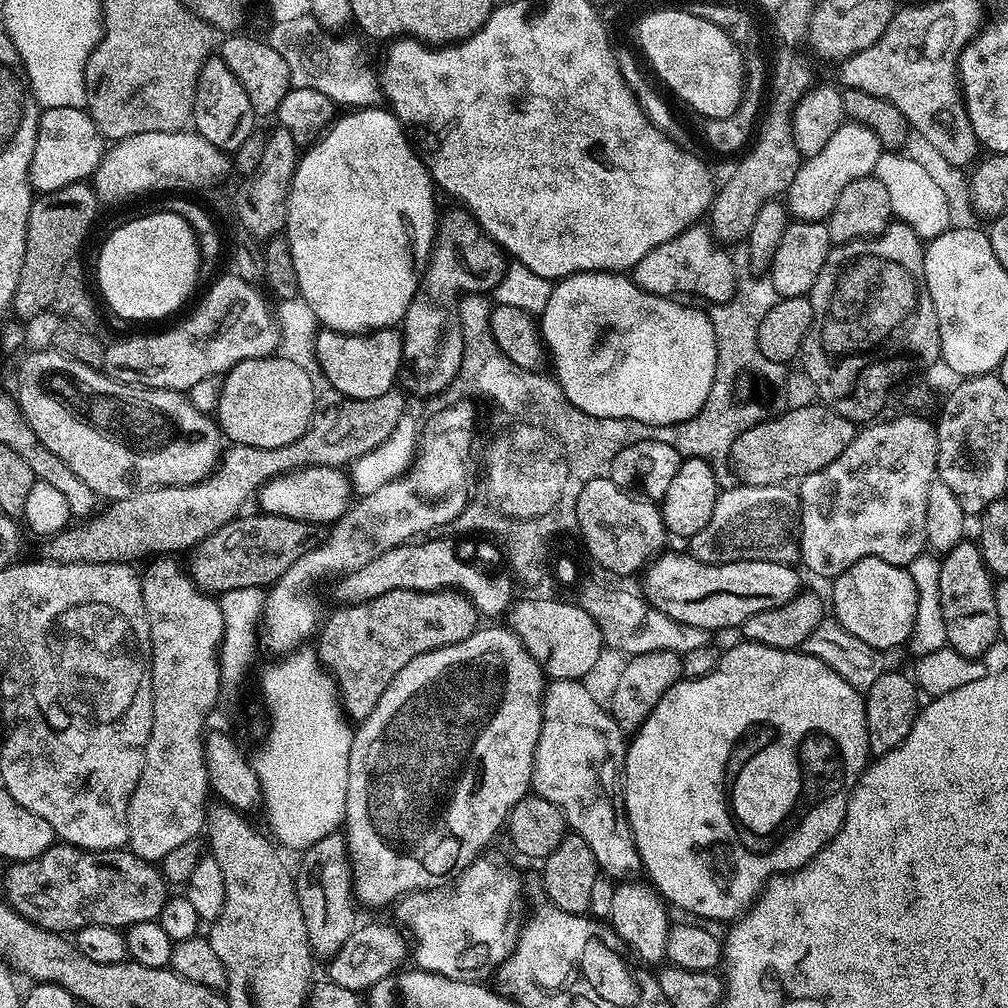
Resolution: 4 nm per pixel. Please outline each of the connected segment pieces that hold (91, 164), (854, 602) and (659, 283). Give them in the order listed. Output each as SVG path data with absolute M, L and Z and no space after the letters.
M58 106L43 109L36 131L34 158L30 162L28 181L40 194L87 181L100 165L105 151L105 137L101 136L98 126L84 108Z
M867 556L854 562L854 566L835 577L831 584L831 615L846 630L850 630L854 638L862 638L866 646L881 650L896 648L899 644L900 647L907 645L918 614L918 590L907 567Z
M697 222L682 234L670 238L670 242L654 246L654 250L650 250L650 254L646 254L631 269L630 279L642 290L655 296L676 298L681 295L679 292L689 292L692 296L708 300L709 305L727 303L738 292L736 264L731 254L724 249L727 247L717 239L713 229L705 224Z

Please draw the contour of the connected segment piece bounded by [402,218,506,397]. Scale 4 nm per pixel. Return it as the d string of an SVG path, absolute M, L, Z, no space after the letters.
M472 218L465 221L460 233L444 227L437 231L420 289L416 291L416 297L410 302L402 321L402 384L404 380L403 387L409 397L440 396L448 391L462 366L464 353L460 325L462 294L491 293L503 278L506 256L500 245L487 238L476 244L478 225Z

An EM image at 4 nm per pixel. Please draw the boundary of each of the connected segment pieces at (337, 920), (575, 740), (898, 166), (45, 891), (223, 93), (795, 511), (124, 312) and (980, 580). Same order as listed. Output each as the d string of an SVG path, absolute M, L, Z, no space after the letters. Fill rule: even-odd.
M334 831L316 844L311 844L303 853L300 873L297 871L294 876L298 902L302 906L302 918L306 918L308 940L317 957L333 957L358 927L357 905L354 903L354 872L349 864L349 841L340 835L339 831Z
M552 680L547 685L544 695L544 721L536 747L536 766L532 778L532 788L535 795L546 798L551 804L558 805L561 814L564 815L567 827L575 835L580 836L582 842L586 842L586 846L590 846L590 851L596 859L597 869L603 875L616 882L628 882L639 877L636 875L641 875L640 855L636 849L632 833L628 831L627 823L618 815L617 797L615 800L608 793L608 788L614 787L615 784L617 787L618 784L617 769L624 763L626 734L618 727L609 709L603 703L600 705L592 697L592 692L586 685L587 683L579 680ZM599 736L608 736L608 764L610 767L616 768L616 772L612 768L606 769L604 780L602 777L596 776L594 769L580 764L580 755L583 754L584 748L590 747L592 740L598 739Z
M900 150L881 151L874 174L890 193L890 206L897 221L911 225L925 241L948 231L951 206L942 194L941 187L926 174L924 167L914 162L912 157Z
M63 842L53 843L38 859L22 860L11 865L12 868L8 872L8 878L4 882L5 888L8 890L7 903L15 908L25 920L33 922L41 929L47 930L52 934L72 934L77 930L84 928L88 924L97 924L98 926L106 926L107 928L119 928L127 930L138 922L146 922L147 920L156 920L160 911L166 906L170 899L170 884L165 879L164 873L151 860L143 860L138 858L131 850L117 850L115 852L87 852L84 848L76 848L73 844Z
M214 54L204 63L200 72L191 127L202 138L206 138L210 146L225 154L235 154L242 146L242 142L246 142L246 138L250 138L253 132L257 131L256 123L258 117L250 106L250 97L246 94L246 90L242 90L238 78L230 74L230 66L226 66L226 62L222 62L219 55Z
M737 483L737 488L728 488L719 493L714 502L714 514L710 514L710 522L706 522L706 526L702 526L702 530L698 530L698 534L694 534L687 541L687 551L698 562L703 564L729 564L730 562L742 562L743 560L753 560L754 562L778 562L779 564L795 565L800 560L800 498L795 491L792 492L791 487L784 484L767 484L766 486L758 486L757 484Z
M149 211L148 216L120 224L104 240L96 260L96 280L108 308L124 320L160 320L176 312L196 288L202 257L192 227L173 212Z
M961 542L951 550L943 553L940 560L941 568L941 612L946 624L947 647L960 655L969 657L983 657L987 648L1000 636L998 626L998 606L996 605L996 589L994 577L984 564L979 543Z

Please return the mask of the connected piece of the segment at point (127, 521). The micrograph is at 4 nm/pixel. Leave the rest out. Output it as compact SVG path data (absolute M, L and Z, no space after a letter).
M399 391L378 394L378 398L369 400L344 398L339 401L341 404L325 412L324 409L318 410L302 438L286 442L286 446L259 448L232 444L225 447L207 480L170 488L149 488L125 500L117 500L106 512L101 511L85 521L83 527L73 525L56 533L45 543L45 557L51 563L60 564L115 564L136 562L132 560L140 560L143 556L150 558L155 554L187 553L210 534L237 519L242 512L240 507L251 496L253 499L268 480L286 472L295 472L298 468L348 466L359 456L382 446L382 442L394 434L394 426L398 426L400 419L406 415L406 396Z

